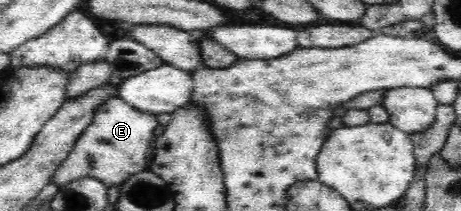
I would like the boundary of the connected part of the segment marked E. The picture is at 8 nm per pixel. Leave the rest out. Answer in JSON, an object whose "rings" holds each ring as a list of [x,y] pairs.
{"rings":[[[116,96],[109,98],[109,100],[97,110],[96,117],[93,118],[91,124],[85,128],[84,132],[80,134],[80,138],[77,138],[77,141],[67,158],[64,159],[64,162],[54,171],[50,179],[50,184],[55,184],[60,187],[61,185],[67,185],[68,182],[71,181],[91,177],[96,178],[108,187],[120,186],[134,174],[147,170],[147,151],[150,145],[156,140],[153,135],[153,130],[155,130],[158,125],[157,116],[153,115],[152,112],[139,111],[133,107],[132,104]]]}

